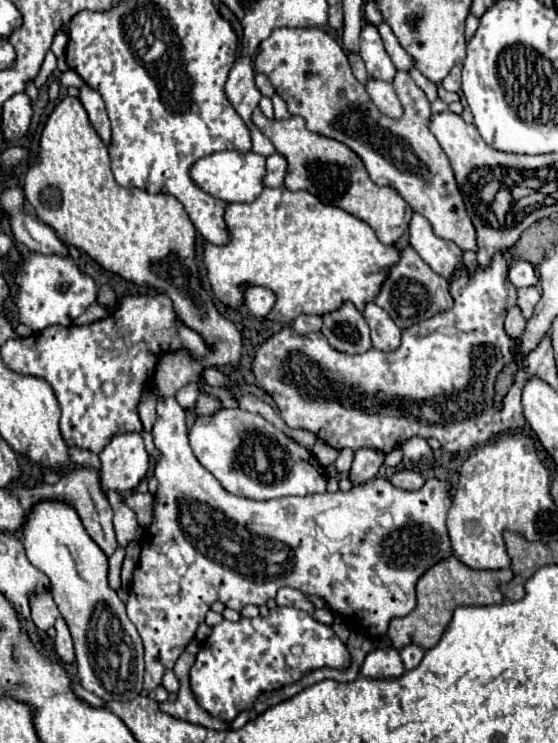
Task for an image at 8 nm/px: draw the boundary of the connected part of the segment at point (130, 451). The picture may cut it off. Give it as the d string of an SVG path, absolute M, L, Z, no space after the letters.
M124 433L112 437L112 441L100 453L100 461L100 481L104 491L132 491L144 479L150 465L142 433Z

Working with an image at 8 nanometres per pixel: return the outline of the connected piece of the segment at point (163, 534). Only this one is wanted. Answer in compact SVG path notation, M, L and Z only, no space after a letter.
M162 397L158 399L158 419L152 427L152 435L154 435L154 443L156 447L162 451L162 459L156 463L154 475L158 479L158 501L154 497L154 519L152 525L146 529L144 539L142 539L142 553L140 553L140 561L132 573L132 585L130 585L130 593L128 593L128 617L130 621L136 625L140 637L144 639L144 659L146 659L146 673L144 673L144 689L142 693L148 695L150 691L154 691L160 683L162 677L168 669L174 669L176 659L180 657L180 653L186 649L186 645L194 639L198 625L206 619L206 613L210 611L210 605L214 601L224 603L228 609L234 611L242 611L246 605L266 605L268 599L276 597L278 589L282 587L292 587L292 589L300 589L302 593L312 593L318 595L326 601L326 605L354 631L360 629L362 635L374 639L374 637L382 637L388 631L388 623L390 619L396 617L406 617L410 611L414 611L416 607L416 583L418 579L430 569L434 567L434 563L440 563L442 559L448 559L452 555L452 547L450 547L450 537L448 537L448 529L446 529L446 517L448 517L448 509L452 503L452 495L450 495L450 481L448 479L428 479L424 483L424 487L420 491L406 491L400 487L394 487L390 483L388 477L374 477L366 483L354 485L350 491L336 491L336 493L320 493L320 495L304 495L287 496L278 499L270 499L270 501L252 501L246 497L238 497L238 495L230 495L228 491L224 491L224 487L214 479L214 475L210 471L206 471L198 459L194 457L190 445L188 445L188 429L186 429L186 411L176 403L174 397Z

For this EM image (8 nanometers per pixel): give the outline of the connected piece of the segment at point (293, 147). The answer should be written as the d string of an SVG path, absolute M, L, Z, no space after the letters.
M256 107L252 113L252 123L272 141L276 151L288 159L288 173L284 179L286 189L310 191L322 203L352 213L360 221L368 223L384 245L396 243L404 235L410 225L410 205L402 199L402 195L398 195L398 191L394 191L394 187L378 187L376 183L372 183L362 159L358 159L358 155L354 155L350 147L338 143L336 139L308 131L302 117L268 121L258 109L260 107Z

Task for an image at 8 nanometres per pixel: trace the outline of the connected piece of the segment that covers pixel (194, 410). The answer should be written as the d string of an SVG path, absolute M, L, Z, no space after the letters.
M200 393L196 405L190 407L188 411L190 411L190 415L198 417L198 415L210 415L210 411L218 411L218 407L222 407L222 403L216 397L212 397L208 393Z

